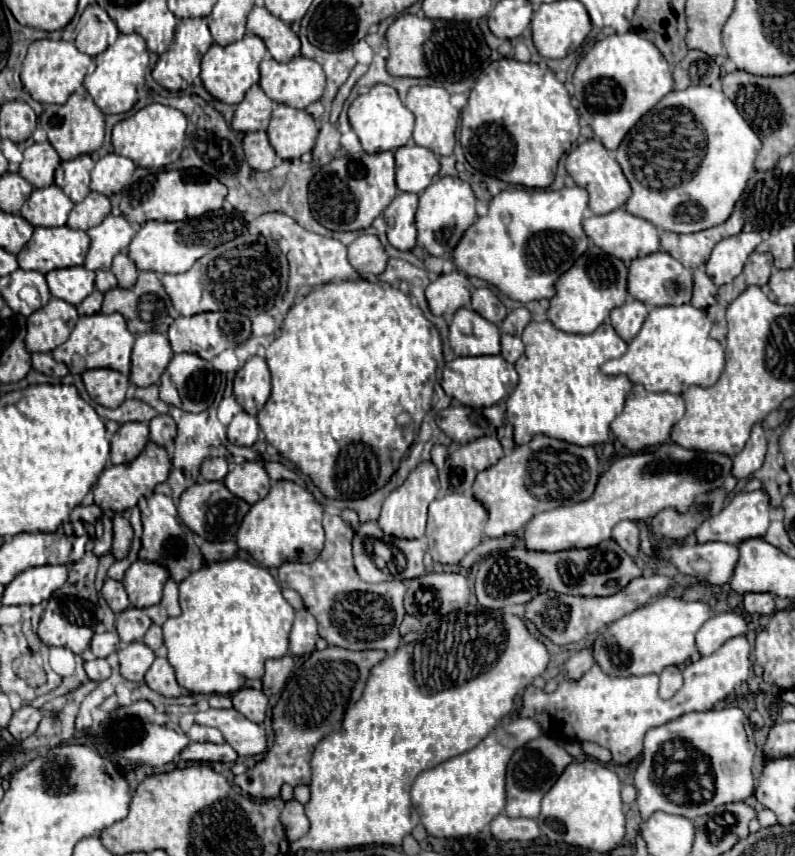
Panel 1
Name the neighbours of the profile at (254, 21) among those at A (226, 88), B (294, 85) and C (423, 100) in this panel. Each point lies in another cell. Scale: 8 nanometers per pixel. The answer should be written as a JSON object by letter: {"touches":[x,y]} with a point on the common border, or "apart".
{"A":{"touches":[261,40]},"B":{"touches":[282,62]},"C":"apart"}

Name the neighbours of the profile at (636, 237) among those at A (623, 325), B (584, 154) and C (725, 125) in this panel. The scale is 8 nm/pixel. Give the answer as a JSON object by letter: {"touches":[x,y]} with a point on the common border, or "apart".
{"A":"apart","B":{"touches":[609,212]},"C":{"touches":[641,218]}}

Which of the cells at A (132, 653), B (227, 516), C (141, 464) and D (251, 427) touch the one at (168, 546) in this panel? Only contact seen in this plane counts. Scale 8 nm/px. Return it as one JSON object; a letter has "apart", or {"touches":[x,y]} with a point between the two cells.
{"A":"apart","B":{"touches":[183,522]},"C":{"touches":[147,497]},"D":"apart"}

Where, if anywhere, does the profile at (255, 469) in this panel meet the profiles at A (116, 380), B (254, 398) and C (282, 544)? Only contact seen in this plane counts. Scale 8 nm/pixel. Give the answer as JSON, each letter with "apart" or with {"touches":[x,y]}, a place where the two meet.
{"A":"apart","B":"apart","C":{"touches":[264,496]}}

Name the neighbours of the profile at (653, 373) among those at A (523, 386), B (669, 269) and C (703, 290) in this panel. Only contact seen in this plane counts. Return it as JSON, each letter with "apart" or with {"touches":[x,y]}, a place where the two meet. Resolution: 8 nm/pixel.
{"A":{"touches":[618,374]},"B":{"touches":[670,305]},"C":{"touches":[697,307]}}

